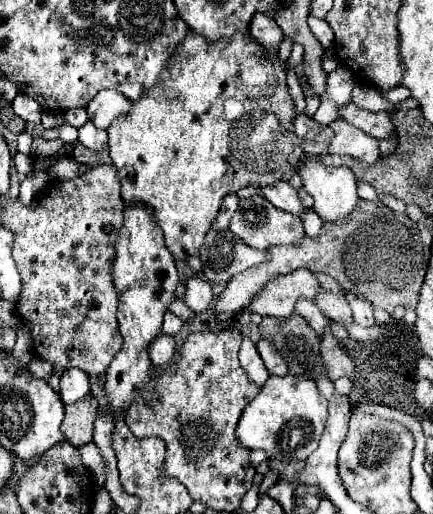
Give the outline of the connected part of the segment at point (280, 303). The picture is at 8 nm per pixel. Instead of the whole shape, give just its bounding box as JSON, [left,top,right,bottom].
[247,270,319,318]

